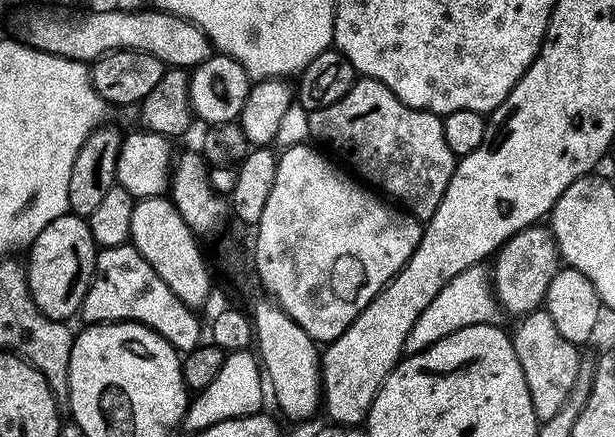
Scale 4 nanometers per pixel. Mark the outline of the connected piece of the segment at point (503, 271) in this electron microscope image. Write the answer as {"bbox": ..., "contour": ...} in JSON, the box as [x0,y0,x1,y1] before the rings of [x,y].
{"bbox":[491,224,559,319],"contour":[[[540,224],[519,230],[510,241],[506,241],[497,250],[493,263],[493,269],[491,268],[493,296],[504,312],[506,309],[507,312],[514,313],[514,318],[520,319],[526,313],[542,308],[547,287],[551,287],[553,276],[557,274],[559,268],[559,254],[557,245],[553,242],[552,232]]]}

